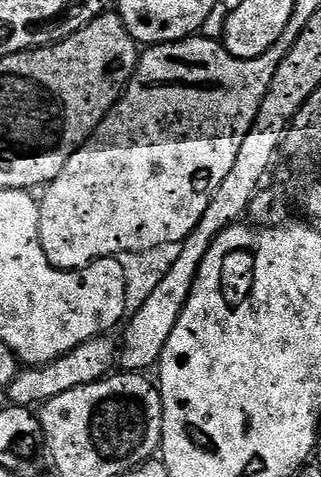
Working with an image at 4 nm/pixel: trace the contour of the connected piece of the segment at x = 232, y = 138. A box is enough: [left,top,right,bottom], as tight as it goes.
[39,37,286,271]

